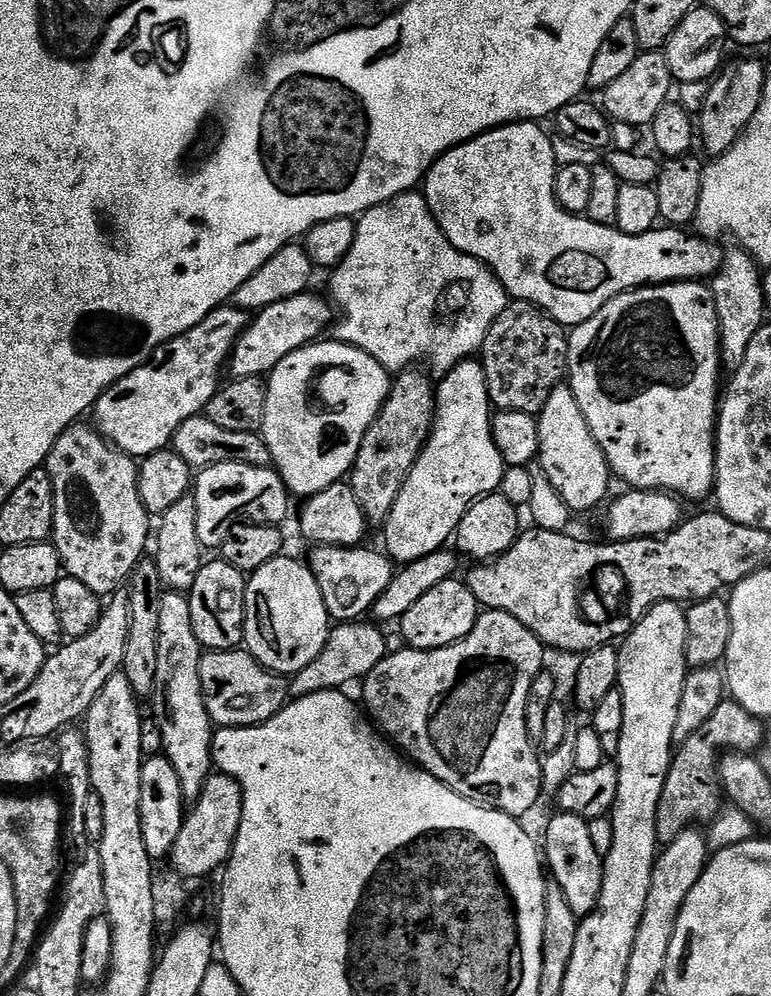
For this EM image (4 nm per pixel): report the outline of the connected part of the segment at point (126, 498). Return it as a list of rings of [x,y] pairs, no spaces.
[[[77,422],[72,427],[67,428],[64,433],[58,438],[58,442],[50,450],[46,461],[46,467],[52,485],[54,486],[54,522],[52,523],[51,539],[54,541],[58,554],[60,555],[60,563],[63,571],[67,575],[72,576],[78,582],[86,582],[86,586],[90,586],[90,590],[94,590],[97,596],[107,598],[111,592],[116,592],[120,588],[120,583],[127,581],[132,573],[136,571],[136,565],[140,563],[142,557],[145,555],[144,547],[149,547],[150,544],[150,528],[148,532],[148,520],[150,521],[150,513],[142,502],[140,491],[138,490],[138,478],[140,477],[140,470],[137,461],[131,456],[127,456],[121,452],[119,448],[113,448],[95,427],[89,426],[87,428],[84,422]]]

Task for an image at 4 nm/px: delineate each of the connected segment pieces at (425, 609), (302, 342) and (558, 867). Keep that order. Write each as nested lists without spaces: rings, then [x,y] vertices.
[[[453,578],[446,582],[438,582],[434,590],[422,594],[422,598],[418,598],[418,602],[414,602],[410,610],[406,610],[398,627],[404,631],[403,643],[407,647],[428,652],[431,648],[445,648],[466,638],[466,634],[474,630],[481,611],[480,603],[468,589],[467,583],[463,579]]]
[[[315,291],[300,292],[294,298],[286,298],[282,302],[274,302],[268,308],[259,309],[260,316],[251,321],[230,357],[230,372],[232,376],[263,377],[270,374],[294,350],[304,348],[307,344],[319,341],[325,335],[324,331],[331,329],[334,324],[334,308],[327,299],[315,296]]]
[[[557,813],[546,828],[546,862],[558,882],[559,891],[570,902],[571,909],[581,918],[592,912],[601,896],[602,878],[604,877],[603,857],[594,848],[588,821],[583,816]]]

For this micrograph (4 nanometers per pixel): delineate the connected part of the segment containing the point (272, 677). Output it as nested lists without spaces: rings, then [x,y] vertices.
[[[208,650],[200,657],[200,677],[206,710],[220,728],[253,728],[284,709],[290,700],[285,677],[263,668],[246,650]]]

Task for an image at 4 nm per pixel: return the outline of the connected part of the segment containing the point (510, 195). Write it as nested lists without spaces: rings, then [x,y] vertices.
[[[536,122],[491,128],[445,152],[428,169],[422,184],[423,196],[438,209],[440,229],[446,238],[462,254],[488,265],[509,297],[543,308],[559,324],[579,326],[619,292],[657,284],[704,282],[720,271],[721,245],[688,233],[683,227],[660,226],[641,236],[631,236],[615,226],[596,224],[583,215],[567,212],[556,201],[555,143],[540,128]]]

